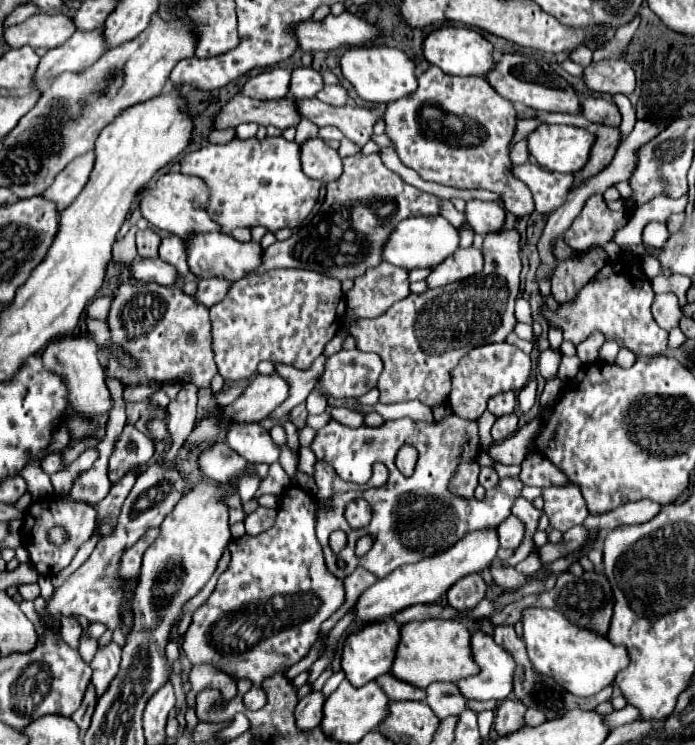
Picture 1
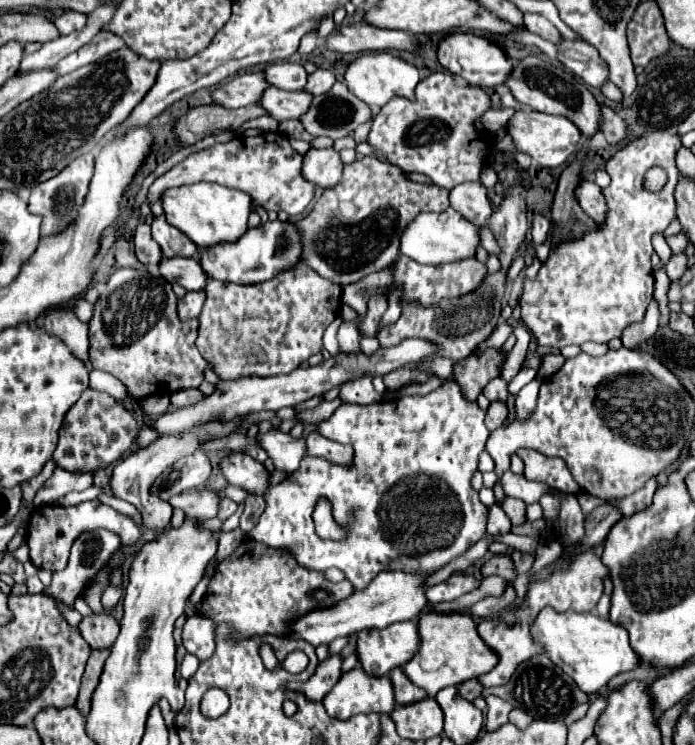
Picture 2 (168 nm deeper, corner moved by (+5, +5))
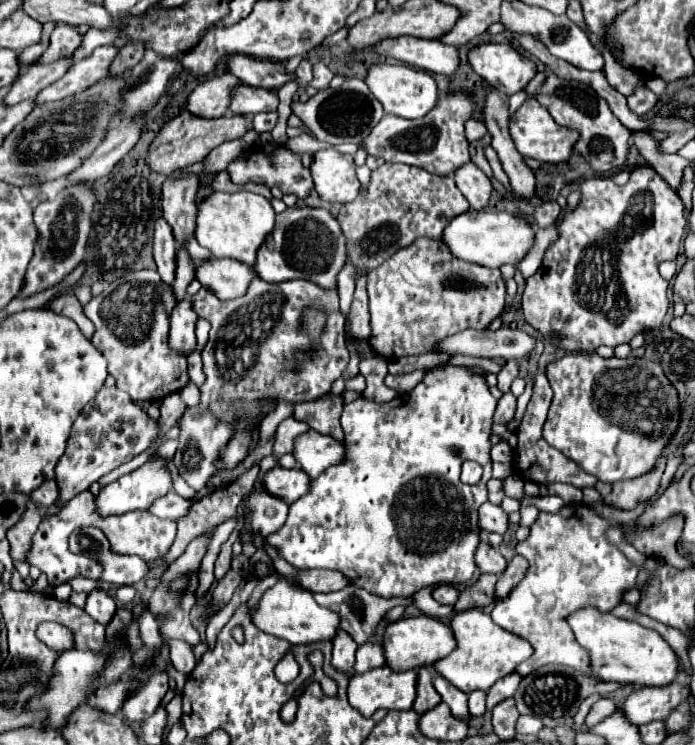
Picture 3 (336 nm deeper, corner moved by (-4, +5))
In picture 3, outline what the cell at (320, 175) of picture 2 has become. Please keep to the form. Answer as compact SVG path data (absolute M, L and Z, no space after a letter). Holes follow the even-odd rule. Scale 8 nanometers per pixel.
M324 149L312 157L312 179L314 189L324 201L346 203L354 201L360 191L352 155L342 155L336 149Z

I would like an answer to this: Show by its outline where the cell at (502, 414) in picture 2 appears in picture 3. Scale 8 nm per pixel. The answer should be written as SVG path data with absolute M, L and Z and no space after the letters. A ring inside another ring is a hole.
M512 393L502 395L502 399L498 401L498 407L496 407L496 413L494 413L494 421L506 425L514 419L514 413L516 413L516 397Z

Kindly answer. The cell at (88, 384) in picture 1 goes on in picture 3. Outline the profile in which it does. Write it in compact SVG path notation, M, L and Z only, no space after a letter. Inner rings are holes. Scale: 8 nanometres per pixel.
M62 293L62 295L58 295L56 299L52 299L52 301L50 301L50 311L72 319L72 321L80 327L80 331L82 331L82 335L84 335L86 339L92 337L94 325L92 325L92 321L84 315L84 309L82 309L82 305L78 303L78 299L74 297L74 293Z

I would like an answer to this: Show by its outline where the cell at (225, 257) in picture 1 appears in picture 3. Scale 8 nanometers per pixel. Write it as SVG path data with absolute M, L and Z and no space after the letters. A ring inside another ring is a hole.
M294 207L276 217L272 233L258 249L252 271L266 283L290 279L310 279L322 289L336 287L336 277L344 267L344 237L338 221L326 209Z

